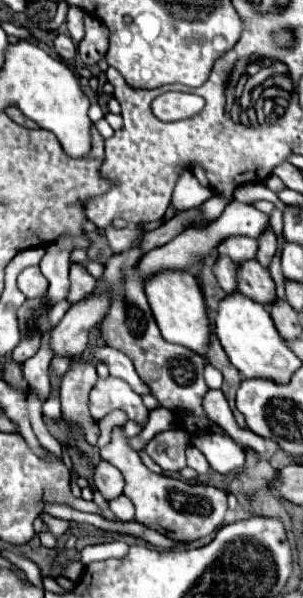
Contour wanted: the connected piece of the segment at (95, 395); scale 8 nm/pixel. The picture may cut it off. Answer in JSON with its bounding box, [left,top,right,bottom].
[89,378,149,424]

